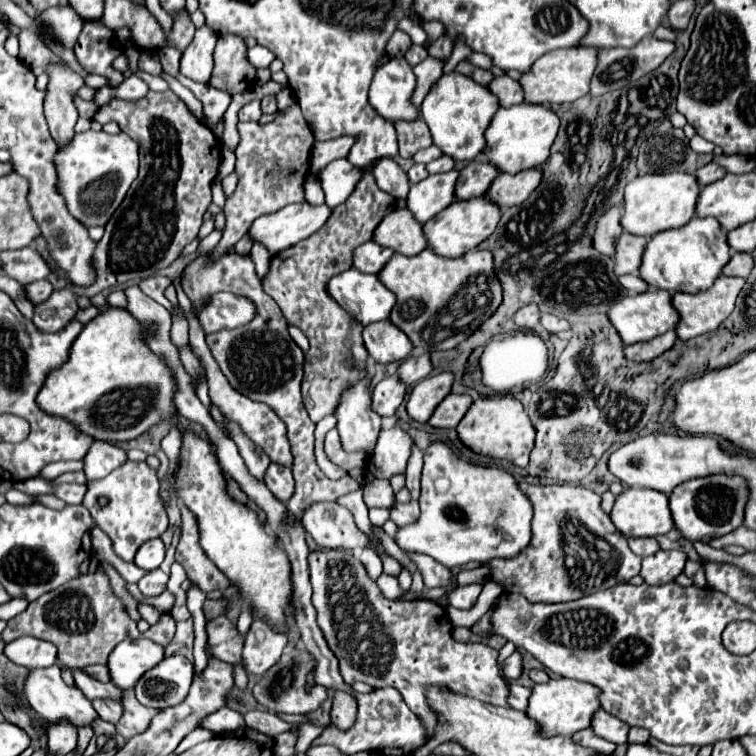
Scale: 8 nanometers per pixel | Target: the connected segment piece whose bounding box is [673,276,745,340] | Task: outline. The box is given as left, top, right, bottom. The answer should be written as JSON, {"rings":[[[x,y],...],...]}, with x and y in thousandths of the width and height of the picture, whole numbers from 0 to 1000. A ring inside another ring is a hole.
{"rings":[[[951,365],[946,376],[935,386],[925,389],[893,389],[890,392],[890,407],[898,415],[898,429],[893,431],[893,442],[898,450],[914,450],[919,444],[935,442],[948,437],[948,431],[967,415],[972,405],[972,394],[980,386],[985,370],[983,368],[964,368],[964,365]]]}

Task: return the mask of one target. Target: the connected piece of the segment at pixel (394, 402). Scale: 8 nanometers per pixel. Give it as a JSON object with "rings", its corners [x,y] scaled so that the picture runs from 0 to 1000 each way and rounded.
{"rings":[[[515,497],[496,511],[491,540],[501,550],[520,550],[525,545],[525,540],[530,537],[536,519],[538,519],[538,511],[533,505],[528,505],[525,497]]]}

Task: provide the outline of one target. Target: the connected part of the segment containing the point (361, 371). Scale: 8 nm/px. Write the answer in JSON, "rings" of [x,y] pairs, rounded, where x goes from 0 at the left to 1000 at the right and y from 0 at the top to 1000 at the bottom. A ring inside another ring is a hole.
{"rings":[[[483,230],[459,267],[440,275],[440,283],[427,304],[364,336],[358,341],[353,365],[345,370],[348,384],[366,399],[374,418],[380,421],[380,429],[393,431],[409,447],[411,460],[403,468],[403,497],[398,519],[401,534],[414,558],[440,548],[454,519],[480,503],[488,487],[488,468],[480,460],[478,447],[480,431],[433,392],[430,373],[464,354],[467,331],[475,323],[491,317],[493,304],[515,283],[515,275],[522,275],[522,267],[525,265],[520,259],[496,243],[491,230]]]}

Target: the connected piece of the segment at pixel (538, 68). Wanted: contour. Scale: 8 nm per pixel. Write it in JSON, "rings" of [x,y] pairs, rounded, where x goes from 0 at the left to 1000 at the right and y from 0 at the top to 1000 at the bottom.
{"rings":[[[758,61],[758,63],[742,63],[724,69],[716,74],[702,95],[689,101],[689,114],[694,119],[694,135],[702,138],[745,138],[758,135],[774,124],[779,124],[779,111],[790,90],[790,63],[782,61]]]}

